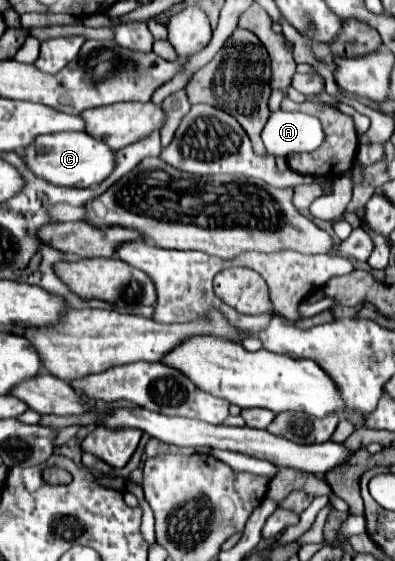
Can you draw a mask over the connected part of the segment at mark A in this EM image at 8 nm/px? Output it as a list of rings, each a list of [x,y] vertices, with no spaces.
[[[274,111],[262,131],[266,151],[276,157],[314,151],[324,143],[324,129],[318,117],[300,111]]]

